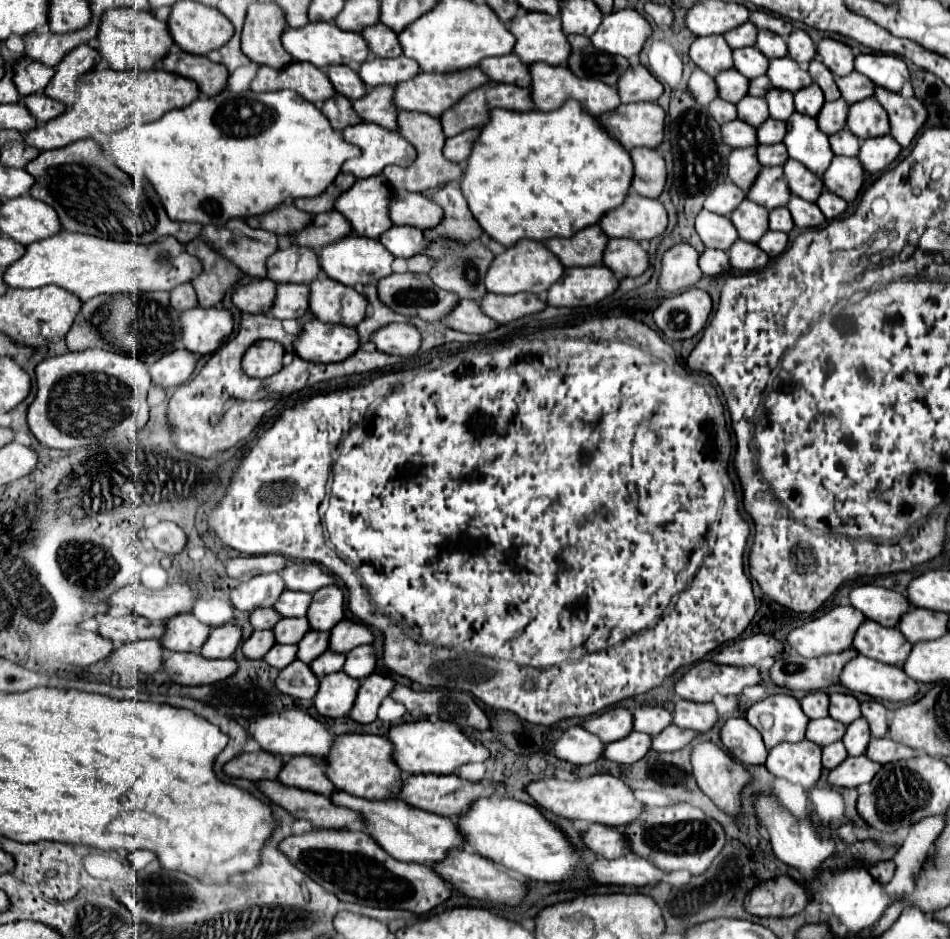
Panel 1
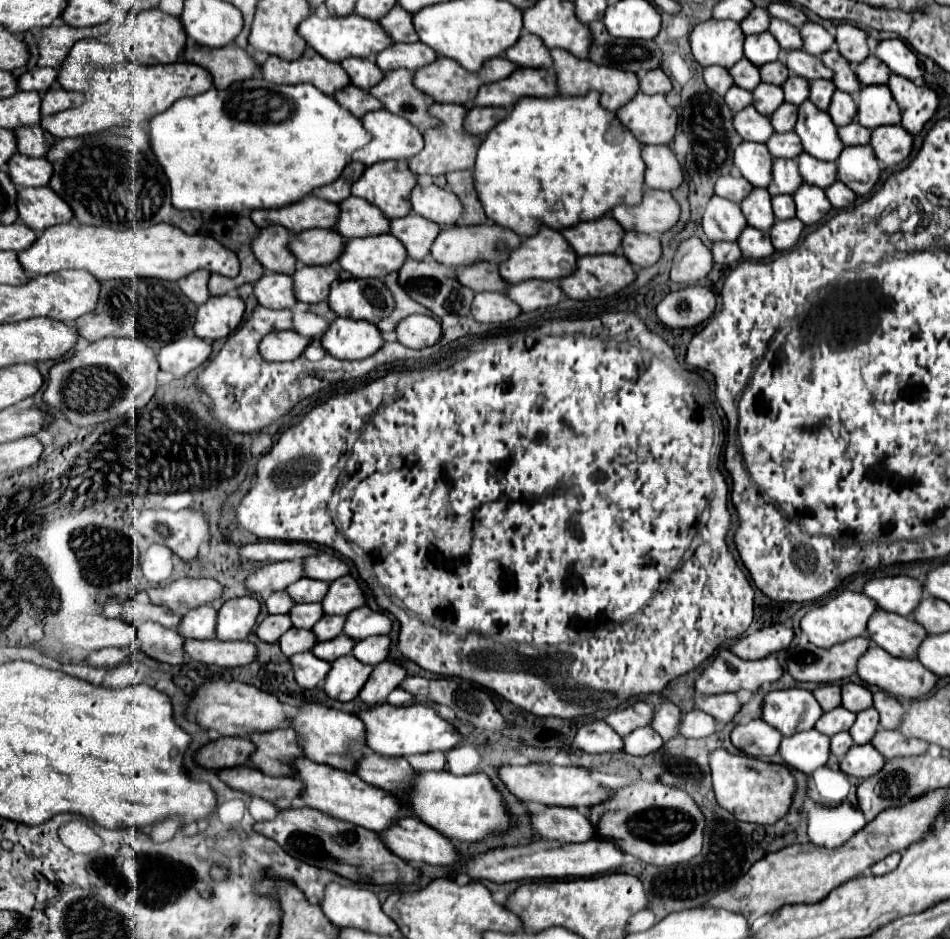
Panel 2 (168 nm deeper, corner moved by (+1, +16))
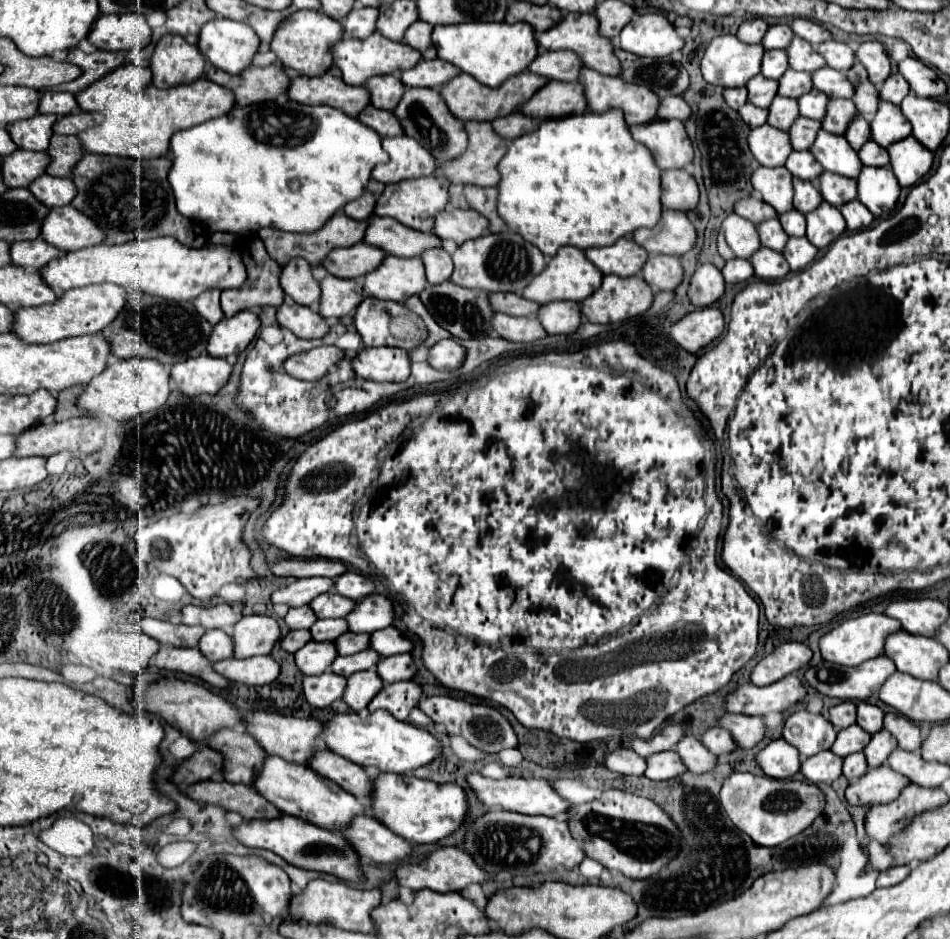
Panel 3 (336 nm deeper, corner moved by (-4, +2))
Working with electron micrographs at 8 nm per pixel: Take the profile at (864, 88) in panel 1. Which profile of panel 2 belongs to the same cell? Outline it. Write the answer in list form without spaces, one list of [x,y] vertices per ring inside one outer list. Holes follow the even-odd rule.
[[[867,56],[853,70],[855,70],[855,76],[861,82],[861,86],[887,84],[887,78],[889,78],[889,68],[885,68],[885,64],[881,64],[881,60],[877,60],[875,56]]]

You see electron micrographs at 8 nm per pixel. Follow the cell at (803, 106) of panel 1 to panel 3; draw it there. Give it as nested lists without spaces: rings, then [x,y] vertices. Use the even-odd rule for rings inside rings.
[[[830,100],[826,118],[822,120],[822,128],[830,134],[844,136],[850,122],[858,116],[858,108],[852,100]]]

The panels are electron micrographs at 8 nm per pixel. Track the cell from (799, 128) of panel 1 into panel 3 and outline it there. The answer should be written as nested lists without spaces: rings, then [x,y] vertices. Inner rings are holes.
[[[826,130],[818,132],[814,146],[810,148],[814,158],[828,170],[840,176],[858,178],[864,164],[858,158],[858,152],[846,142],[846,138],[838,138],[836,134],[826,134]]]

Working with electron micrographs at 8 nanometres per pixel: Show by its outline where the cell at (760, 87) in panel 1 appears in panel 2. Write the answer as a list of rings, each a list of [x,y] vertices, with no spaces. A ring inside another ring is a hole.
[[[767,62],[763,66],[759,66],[759,72],[761,72],[761,82],[769,82],[769,84],[783,84],[789,76],[789,70],[779,62]]]

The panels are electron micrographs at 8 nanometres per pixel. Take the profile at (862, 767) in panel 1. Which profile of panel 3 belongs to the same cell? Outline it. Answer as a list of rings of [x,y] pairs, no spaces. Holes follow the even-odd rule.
[[[890,766],[870,768],[866,776],[846,788],[846,800],[850,806],[874,806],[894,802],[910,780]]]

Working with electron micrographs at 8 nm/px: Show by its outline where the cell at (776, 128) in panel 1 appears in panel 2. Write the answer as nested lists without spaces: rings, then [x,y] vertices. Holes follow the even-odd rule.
[[[783,102],[771,116],[771,126],[775,132],[789,132],[793,130],[793,124],[797,120],[797,106],[789,104],[789,102]]]

